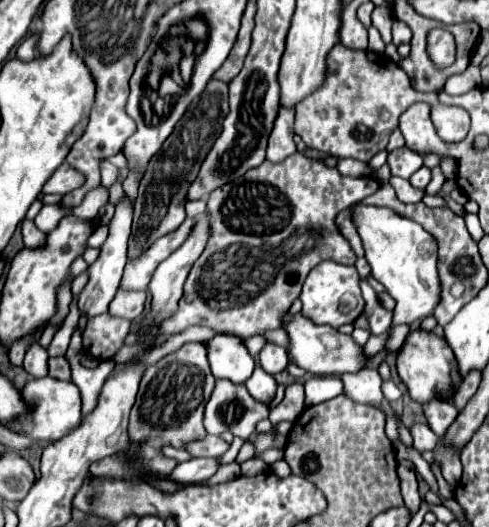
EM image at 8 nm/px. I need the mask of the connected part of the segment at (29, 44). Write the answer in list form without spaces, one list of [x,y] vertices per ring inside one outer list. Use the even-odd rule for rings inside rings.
[[[38,33],[33,34],[31,37],[22,41],[17,49],[16,57],[21,61],[31,61],[36,55],[36,44],[38,39]]]

